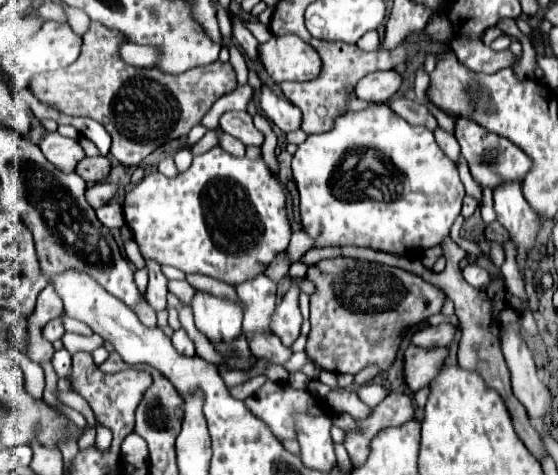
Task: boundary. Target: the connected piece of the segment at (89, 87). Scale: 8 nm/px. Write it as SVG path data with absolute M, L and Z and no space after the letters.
M91 22L89 30L83 34L81 56L77 58L77 62L67 66L65 70L37 74L31 82L31 86L33 86L33 94L39 100L59 108L61 112L65 112L69 116L89 116L89 118L97 120L99 124L103 124L105 130L113 138L111 156L117 158L123 166L139 166L159 146L187 136L189 130L193 126L197 126L201 122L201 118L209 112L209 108L213 106L213 102L217 98L235 90L237 78L235 78L233 66L229 62L219 62L219 60L205 64L205 66L191 68L183 74L167 74L159 68L131 66L131 64L125 64L119 54L119 48L125 42L127 42L127 38L123 32L111 30L101 22Z

